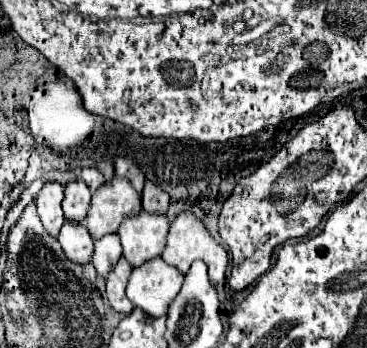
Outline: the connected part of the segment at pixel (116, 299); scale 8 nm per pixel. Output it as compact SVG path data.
M121 258L117 262L117 266L109 272L107 276L107 298L111 302L111 306L119 312L119 314L131 314L133 312L133 304L127 300L125 296L125 286L129 282L129 274L131 274L131 266L125 258Z

